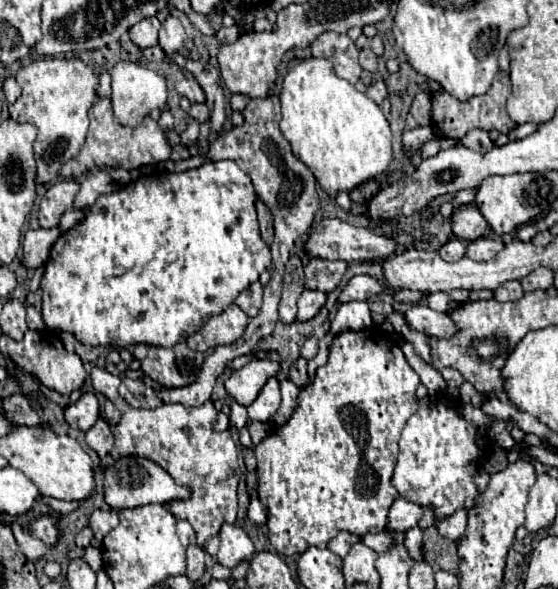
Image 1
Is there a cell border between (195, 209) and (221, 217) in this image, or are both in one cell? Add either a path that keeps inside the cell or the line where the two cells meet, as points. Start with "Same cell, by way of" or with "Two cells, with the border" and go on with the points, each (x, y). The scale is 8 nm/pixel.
Same cell, by way of (207, 207)

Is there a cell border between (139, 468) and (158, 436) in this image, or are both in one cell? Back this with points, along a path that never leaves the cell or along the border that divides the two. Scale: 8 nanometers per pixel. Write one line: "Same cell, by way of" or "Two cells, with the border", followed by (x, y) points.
Two cells, with the border (114, 462), (130, 456), (150, 459), (165, 469), (177, 485), (187, 487), (190, 491)

